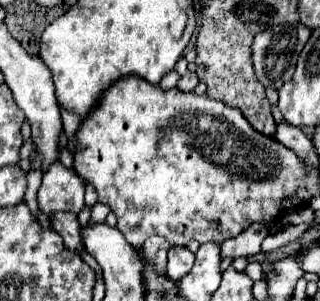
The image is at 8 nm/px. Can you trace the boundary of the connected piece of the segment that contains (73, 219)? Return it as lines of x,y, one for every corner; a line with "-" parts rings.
61,212
61,216
53,216
53,230
59,232
65,240
65,246
77,254
85,252
83,238
81,238
81,224
77,220
77,214

